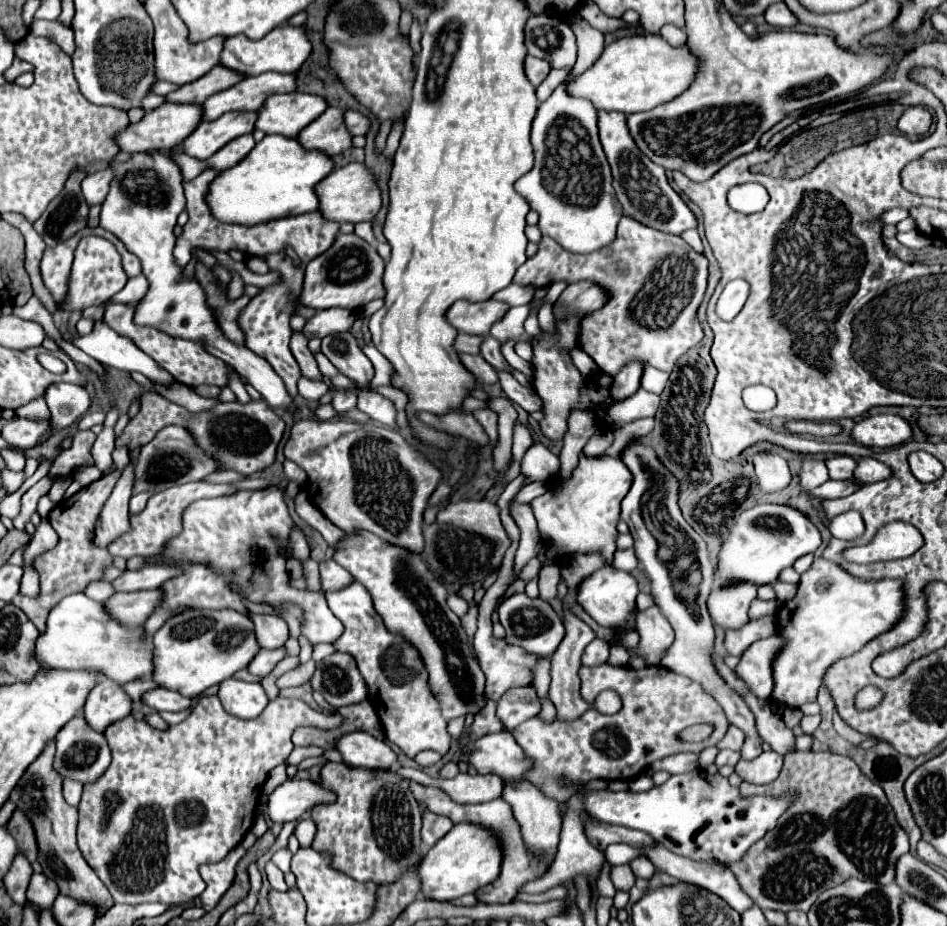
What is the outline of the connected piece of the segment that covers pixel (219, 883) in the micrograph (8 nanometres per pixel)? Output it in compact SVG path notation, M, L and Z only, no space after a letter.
M236 846L222 862L202 866L202 878L208 884L206 890L200 894L204 910L212 910L218 904L218 900L222 898L222 894L230 888L230 884L234 880L234 868L236 868L238 860L244 856L244 852L246 850L242 846Z

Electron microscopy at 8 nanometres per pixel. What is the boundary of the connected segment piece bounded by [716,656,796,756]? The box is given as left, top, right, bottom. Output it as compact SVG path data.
M716 656L716 668L718 668L718 672L722 674L722 678L724 678L734 690L738 690L738 692L742 694L742 698L746 700L746 704L750 706L750 710L754 710L756 728L758 728L760 738L762 738L764 742L768 742L768 744L772 746L772 750L778 752L780 756L786 756L786 754L794 752L794 746L796 746L794 742L796 742L796 738L794 738L792 730L784 726L782 718L772 712L770 702L768 702L768 700L760 700L760 698L756 698L754 694L750 694L750 692L746 690L746 686L744 686L742 682L738 682L738 678L734 678L734 672L732 672L730 668L726 668L726 666L722 664L722 658L718 658L718 656Z

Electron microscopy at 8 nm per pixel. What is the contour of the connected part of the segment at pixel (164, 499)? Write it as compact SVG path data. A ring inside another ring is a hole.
M188 482L188 484L174 486L174 488L168 488L168 490L162 490L162 492L154 494L140 514L130 514L130 530L112 542L108 546L108 552L112 556L122 556L122 558L130 558L130 556L154 556L154 554L158 554L162 544L168 538L174 538L182 530L180 514L182 514L182 510L190 502L194 502L198 498L214 498L216 494L230 494L230 490L236 490L236 488L232 488L228 484Z

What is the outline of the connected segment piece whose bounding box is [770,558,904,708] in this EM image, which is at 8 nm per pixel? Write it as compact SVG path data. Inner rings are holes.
M814 558L812 566L800 576L796 596L784 602L776 614L778 636L784 640L784 646L772 660L774 690L770 700L788 708L814 702L822 674L834 660L860 650L868 640L900 620L902 596L898 580L862 582L842 572L836 562Z

